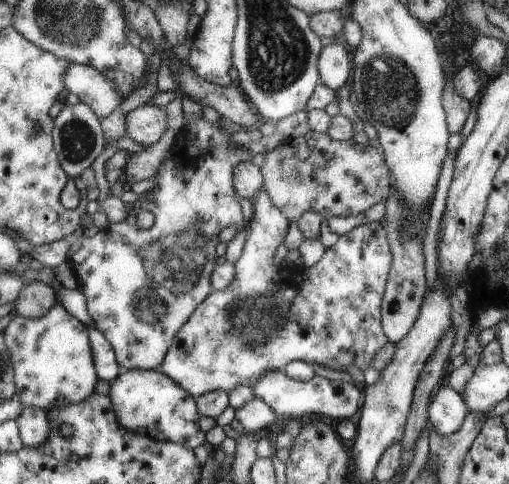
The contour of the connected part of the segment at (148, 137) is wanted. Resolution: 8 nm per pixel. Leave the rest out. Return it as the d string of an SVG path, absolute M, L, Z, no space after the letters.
M147 103L135 107L125 115L125 135L141 145L148 147L161 137L167 127L163 106Z

